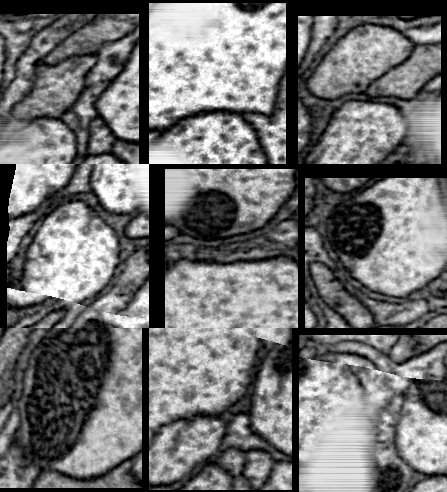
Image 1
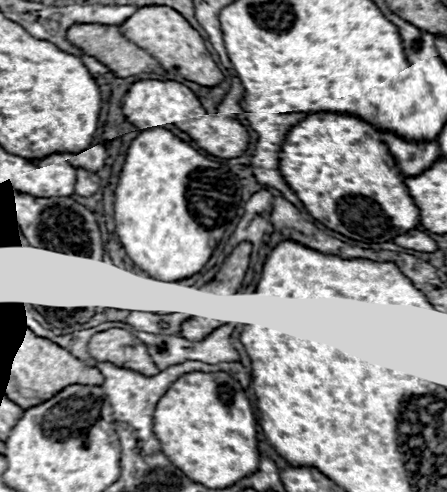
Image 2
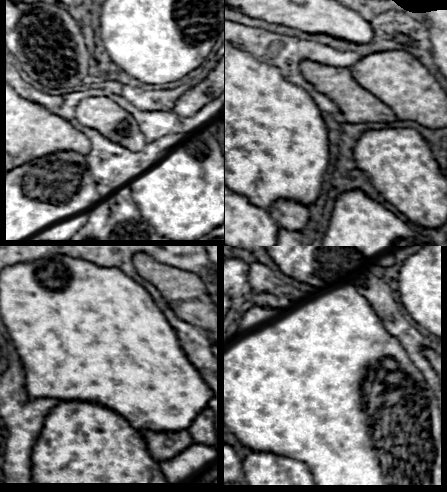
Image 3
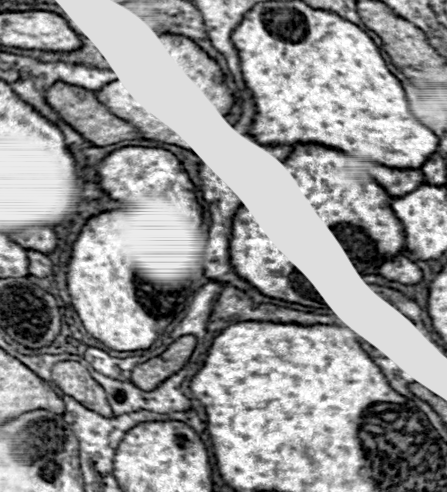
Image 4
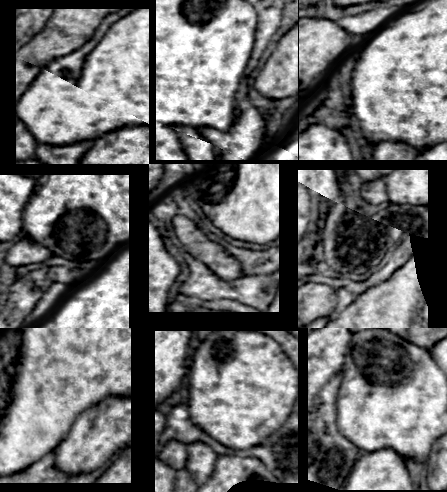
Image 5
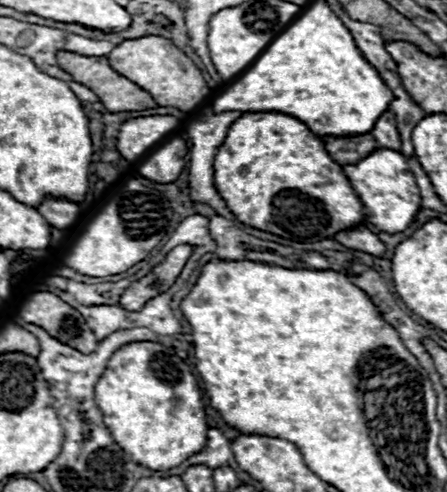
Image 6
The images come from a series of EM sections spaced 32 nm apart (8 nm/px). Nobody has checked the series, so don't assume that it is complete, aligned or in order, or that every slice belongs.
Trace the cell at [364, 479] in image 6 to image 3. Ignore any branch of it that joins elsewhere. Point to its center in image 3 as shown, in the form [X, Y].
[309, 371]

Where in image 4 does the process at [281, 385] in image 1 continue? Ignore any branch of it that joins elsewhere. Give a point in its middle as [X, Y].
[164, 471]

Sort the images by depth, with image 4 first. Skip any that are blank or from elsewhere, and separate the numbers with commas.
4, 2, 5, 1, 3, 6

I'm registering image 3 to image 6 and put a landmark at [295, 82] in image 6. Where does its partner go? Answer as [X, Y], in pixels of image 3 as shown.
[112, 371]

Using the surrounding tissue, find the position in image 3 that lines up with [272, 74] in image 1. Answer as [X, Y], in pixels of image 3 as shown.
[26, 354]

